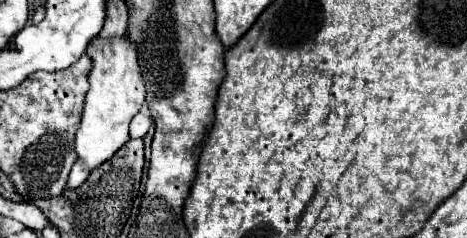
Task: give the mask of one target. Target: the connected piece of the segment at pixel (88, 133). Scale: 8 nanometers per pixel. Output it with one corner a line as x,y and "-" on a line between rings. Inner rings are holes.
95,37
87,53
93,59
93,69
89,73
91,87
85,95
83,117
75,133
75,153
91,173
101,163
109,161
129,141
129,121
133,115
137,115
141,103
145,101
145,85
137,63
137,51
127,37
113,41

